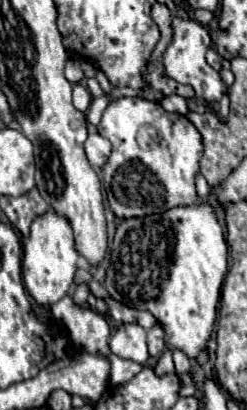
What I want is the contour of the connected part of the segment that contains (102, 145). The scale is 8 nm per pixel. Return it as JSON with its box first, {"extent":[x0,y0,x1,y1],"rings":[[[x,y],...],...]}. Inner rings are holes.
{"extent":[85,125,111,171],"rings":[[[89,125],[89,137],[85,141],[85,153],[87,153],[89,163],[97,171],[105,165],[105,161],[109,159],[109,153],[111,153],[111,143],[105,137],[101,137],[97,133],[97,129],[91,125]]]}

